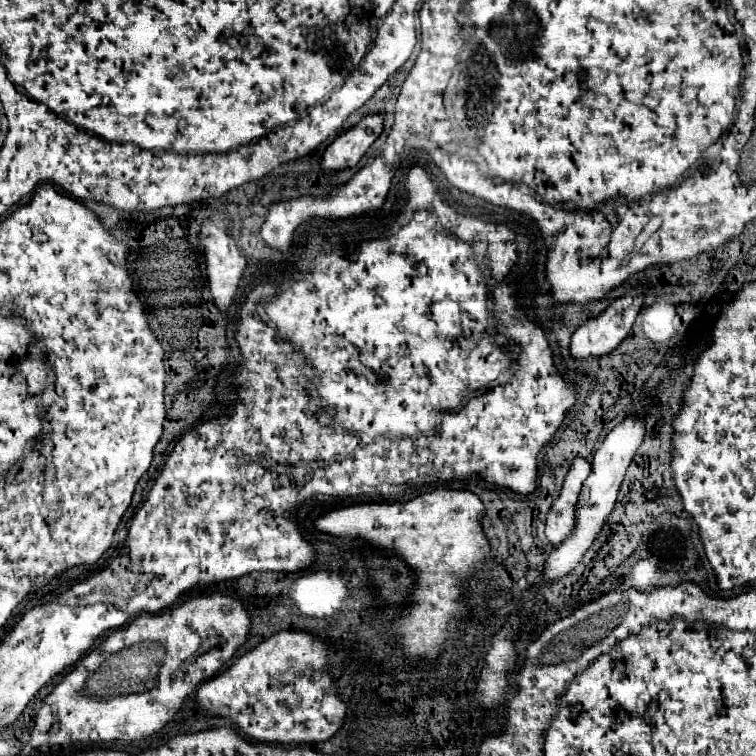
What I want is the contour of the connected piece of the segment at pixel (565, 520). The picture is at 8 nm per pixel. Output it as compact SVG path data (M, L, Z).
M576 458L566 474L560 496L554 500L554 506L546 520L546 536L550 542L564 542L574 532L578 494L588 474L590 474L590 464L584 458Z

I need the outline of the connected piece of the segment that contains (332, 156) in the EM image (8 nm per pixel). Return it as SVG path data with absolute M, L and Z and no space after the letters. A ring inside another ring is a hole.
M370 114L364 116L356 126L340 134L324 152L322 166L330 174L334 170L354 166L364 156L364 152L374 144L374 140L380 136L384 128L384 116L382 114Z

